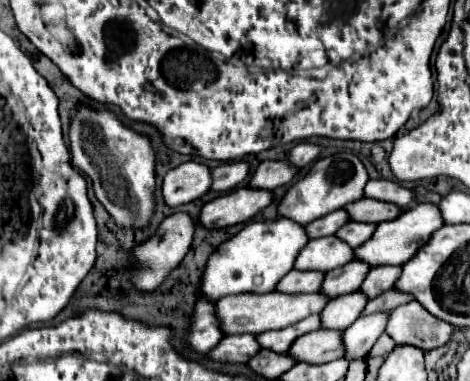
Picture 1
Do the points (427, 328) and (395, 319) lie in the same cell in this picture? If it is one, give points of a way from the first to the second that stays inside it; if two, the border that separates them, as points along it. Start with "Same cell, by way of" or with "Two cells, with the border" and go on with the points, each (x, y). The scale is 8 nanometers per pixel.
Same cell, by way of (411, 324)

